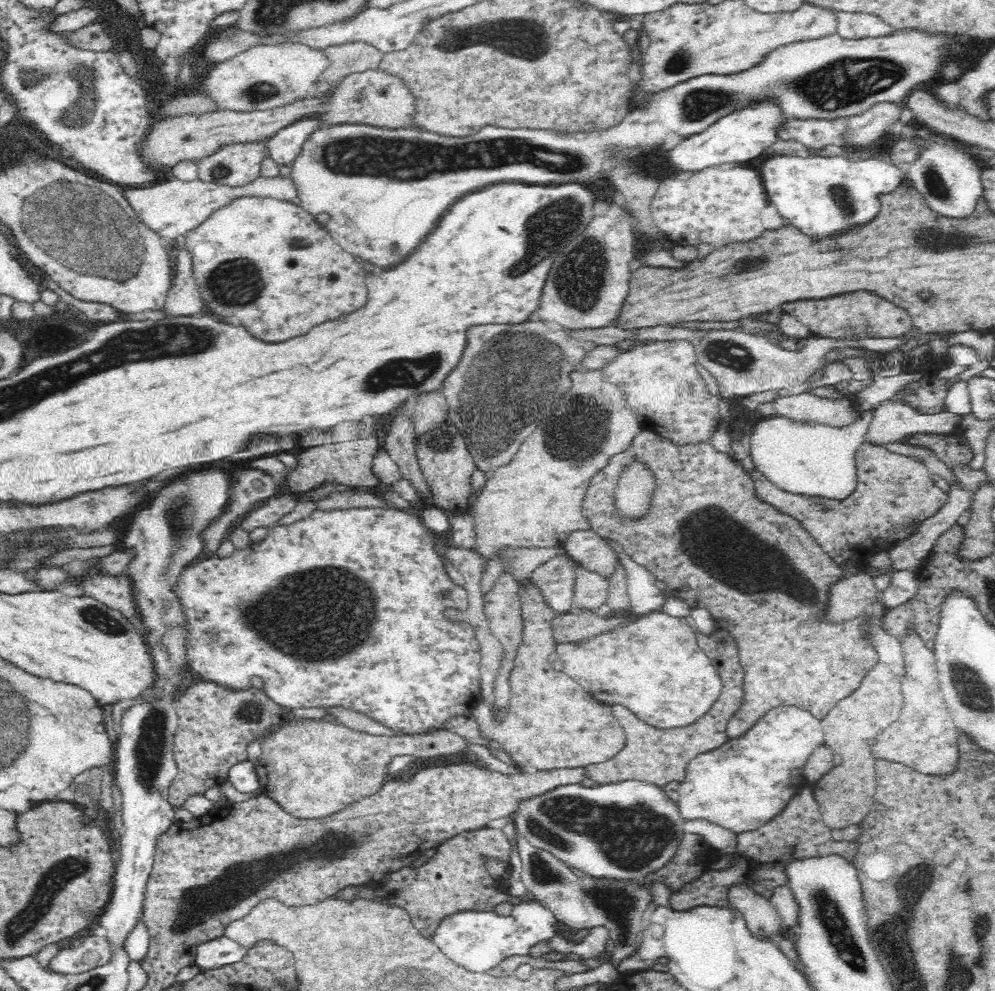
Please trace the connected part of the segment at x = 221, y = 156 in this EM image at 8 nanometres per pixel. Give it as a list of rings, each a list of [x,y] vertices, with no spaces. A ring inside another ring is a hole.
[[[262,139],[228,145],[198,162],[198,176],[209,183],[238,186],[254,180],[268,157]]]

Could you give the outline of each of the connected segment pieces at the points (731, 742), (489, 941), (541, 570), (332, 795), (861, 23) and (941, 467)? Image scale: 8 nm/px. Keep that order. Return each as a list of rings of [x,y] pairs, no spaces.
[[[794,705],[771,708],[740,736],[729,738],[724,744],[709,751],[699,752],[685,764],[685,771],[679,784],[678,809],[681,817],[684,820],[710,820],[736,835],[762,828],[770,820],[780,816],[792,799],[796,798],[796,794],[776,792],[772,790],[772,786],[792,782],[796,786],[794,790],[802,790],[804,784],[809,784],[808,780],[796,778],[804,776],[804,766],[809,766],[812,756],[824,746],[824,740],[821,719],[810,711]]]
[[[521,900],[513,905],[509,916],[500,916],[493,910],[474,909],[447,914],[436,927],[431,939],[454,963],[479,974],[496,967],[508,956],[524,956],[537,942],[555,935],[553,922],[556,918],[536,900]]]
[[[552,558],[535,568],[520,584],[522,591],[533,588],[542,602],[557,614],[575,610],[573,572],[561,558]]]
[[[332,718],[300,719],[282,726],[261,740],[262,754],[256,766],[259,787],[264,794],[277,800],[292,816],[301,819],[317,819],[336,812],[353,800],[375,793],[384,782],[391,779],[386,766],[395,756],[414,754],[417,758],[454,756],[462,748],[471,749],[470,740],[446,730],[432,730],[427,734],[409,736],[372,736],[355,731]]]
[[[835,11],[835,34],[844,40],[884,38],[898,32],[881,18],[861,13]]]
[[[905,441],[898,442],[898,444],[890,444],[890,446],[884,446],[884,448],[894,454],[911,458],[922,464],[931,474],[942,476],[949,484],[952,482],[950,472],[948,472],[947,469],[948,465],[942,462],[942,460],[936,456],[936,452],[932,451],[930,447],[926,445],[912,445]]]

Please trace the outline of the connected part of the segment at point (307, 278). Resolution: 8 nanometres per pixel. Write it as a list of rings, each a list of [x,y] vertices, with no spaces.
[[[241,198],[214,212],[202,224],[193,228],[192,231],[188,231],[184,238],[186,246],[192,253],[194,276],[204,299],[206,312],[218,315],[223,321],[233,321],[233,323],[246,330],[252,338],[256,338],[256,340],[260,340],[264,344],[282,344],[286,340],[304,336],[315,326],[328,323],[330,320],[344,318],[352,314],[358,306],[362,308],[366,304],[367,288],[365,287],[365,271],[362,262],[353,255],[348,254],[341,246],[338,246],[325,225],[319,223],[317,218],[301,205],[271,198]]]

